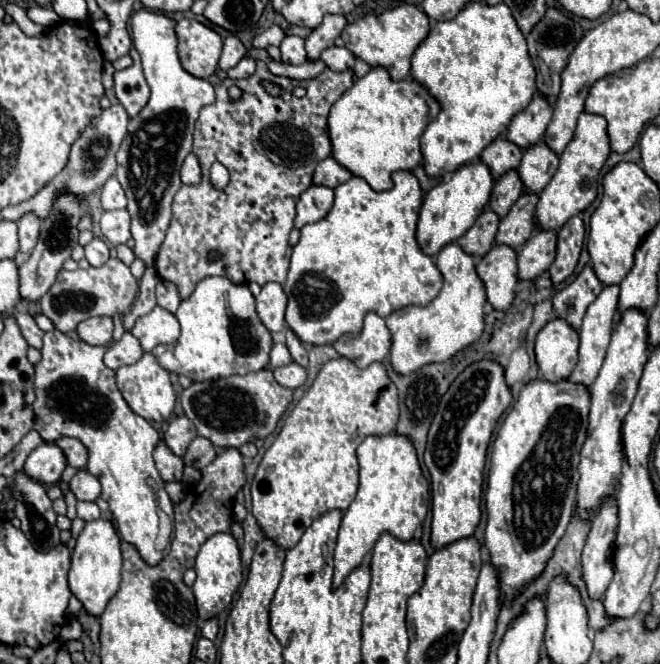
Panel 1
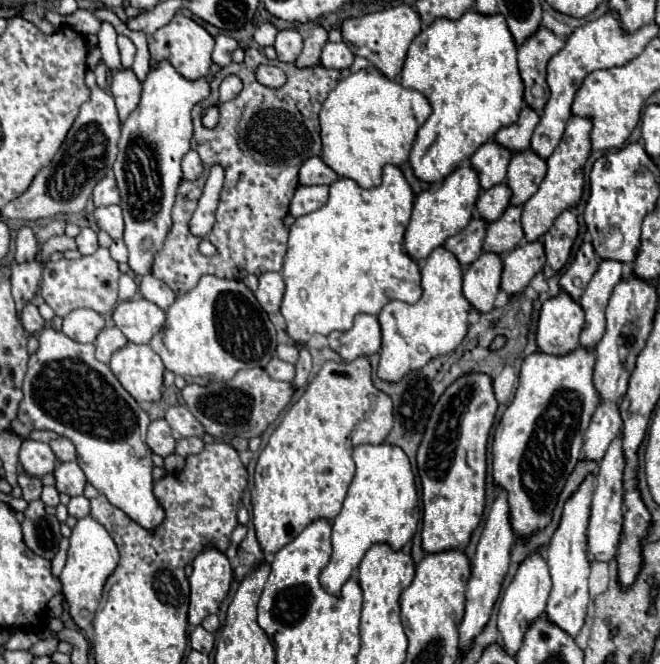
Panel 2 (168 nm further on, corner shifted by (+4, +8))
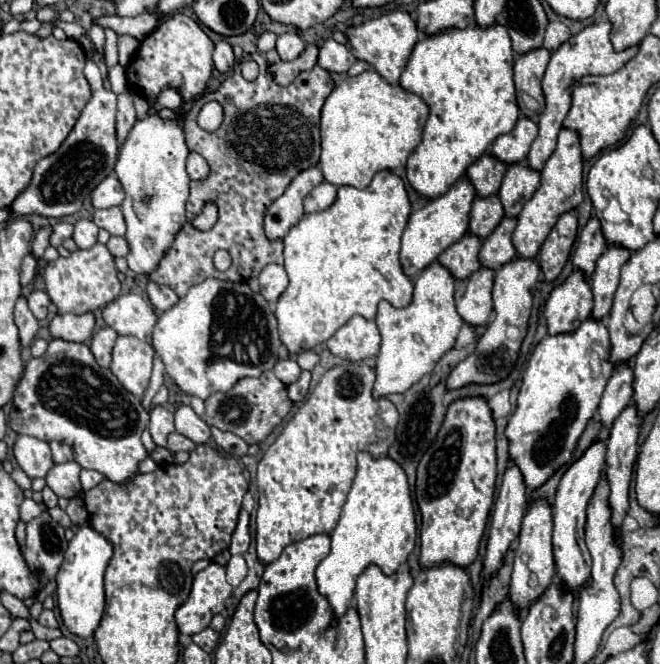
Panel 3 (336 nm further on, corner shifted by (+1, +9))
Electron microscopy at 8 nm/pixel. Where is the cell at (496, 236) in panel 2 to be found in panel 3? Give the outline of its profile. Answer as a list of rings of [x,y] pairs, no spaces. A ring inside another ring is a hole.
[[[503,218],[501,224],[493,230],[493,234],[483,240],[483,246],[479,250],[481,266],[485,266],[489,270],[497,270],[503,264],[515,260],[517,252],[511,242],[511,234],[515,230],[515,224],[517,224],[515,218]]]

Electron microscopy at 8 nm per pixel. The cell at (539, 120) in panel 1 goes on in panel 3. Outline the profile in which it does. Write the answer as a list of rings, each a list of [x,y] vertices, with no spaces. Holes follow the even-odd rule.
[[[521,116],[515,124],[515,128],[499,136],[491,146],[491,156],[501,160],[503,164],[521,164],[527,158],[527,152],[531,148],[531,142],[537,136],[537,124],[525,116]]]

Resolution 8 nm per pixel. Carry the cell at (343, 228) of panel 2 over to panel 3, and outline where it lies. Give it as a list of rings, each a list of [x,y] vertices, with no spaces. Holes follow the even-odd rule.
[[[389,170],[377,172],[371,184],[363,190],[353,186],[341,186],[337,200],[331,208],[315,214],[305,214],[297,226],[283,238],[285,244],[285,270],[289,276],[287,290],[279,296],[275,316],[279,324],[281,342],[291,356],[303,350],[311,350],[317,344],[327,342],[337,328],[341,328],[351,316],[359,314],[367,320],[375,318],[377,304],[387,300],[395,308],[405,308],[413,296],[413,282],[407,278],[399,264],[401,234],[409,220],[409,198],[403,180]]]

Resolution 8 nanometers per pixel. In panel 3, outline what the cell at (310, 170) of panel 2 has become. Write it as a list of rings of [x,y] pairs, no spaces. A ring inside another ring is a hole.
[[[317,166],[303,170],[299,176],[293,178],[289,188],[269,206],[265,214],[263,228],[269,240],[281,240],[303,218],[305,196],[323,180],[325,178]]]

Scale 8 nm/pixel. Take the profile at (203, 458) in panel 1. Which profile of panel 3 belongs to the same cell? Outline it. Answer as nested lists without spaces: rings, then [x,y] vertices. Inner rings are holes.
[[[173,432],[173,434],[169,434],[169,438],[167,438],[167,448],[169,448],[171,452],[179,452],[179,450],[191,452],[191,450],[195,448],[195,444],[193,444],[191,440],[187,440],[185,436]]]

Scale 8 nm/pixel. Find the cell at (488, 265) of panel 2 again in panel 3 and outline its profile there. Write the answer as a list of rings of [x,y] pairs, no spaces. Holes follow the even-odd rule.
[[[479,268],[467,280],[455,284],[455,306],[461,320],[469,326],[485,326],[493,310],[491,304],[493,272]]]

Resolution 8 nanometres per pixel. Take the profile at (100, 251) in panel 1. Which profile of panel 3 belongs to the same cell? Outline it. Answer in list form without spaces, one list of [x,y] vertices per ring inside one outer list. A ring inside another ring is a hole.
[[[79,220],[75,224],[75,232],[73,232],[73,240],[79,248],[91,248],[97,242],[97,224],[93,220]]]

